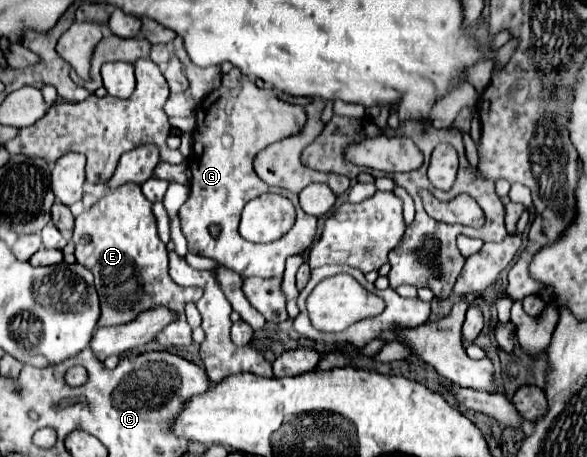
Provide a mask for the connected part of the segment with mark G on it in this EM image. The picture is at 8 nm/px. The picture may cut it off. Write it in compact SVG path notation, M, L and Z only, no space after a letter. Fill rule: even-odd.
M237 68L223 76L219 90L211 92L211 96L199 104L199 120L193 132L193 152L189 158L191 196L179 208L181 230L189 240L189 252L217 260L219 264L235 270L241 278L283 278L285 260L289 256L303 254L311 246L317 232L317 218L299 208L297 194L277 186L267 186L261 178L257 178L253 158L265 146L299 132L303 124L305 112L301 106L287 104L273 92L257 88L257 84L243 76ZM263 192L279 192L289 198L297 208L297 220L283 238L271 244L253 244L243 240L237 228L245 204ZM211 224L221 226L221 234L217 238L209 234Z

